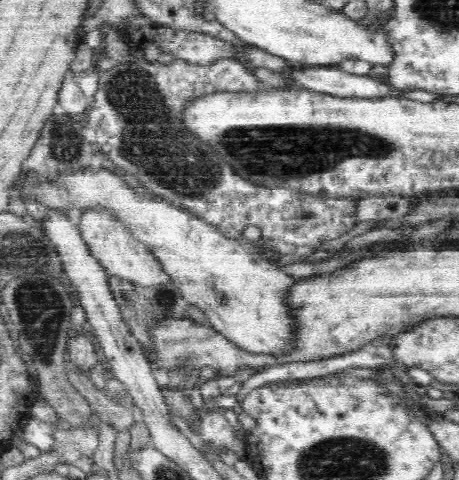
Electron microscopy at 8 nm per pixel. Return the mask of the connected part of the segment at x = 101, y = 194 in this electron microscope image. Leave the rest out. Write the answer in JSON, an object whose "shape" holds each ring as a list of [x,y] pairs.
{"shape":[[[76,168],[52,182],[40,178],[38,184],[20,178],[11,187],[14,198],[32,198],[64,215],[68,215],[70,206],[112,214],[134,239],[149,248],[171,277],[170,284],[178,294],[189,305],[203,310],[220,335],[253,353],[280,354],[290,348],[293,319],[289,318],[282,295],[293,284],[294,277],[285,273],[281,265],[270,264],[258,254],[248,254],[238,240],[224,236],[216,227],[186,212],[186,208],[132,190],[120,176],[104,168],[98,172],[92,168]]]}

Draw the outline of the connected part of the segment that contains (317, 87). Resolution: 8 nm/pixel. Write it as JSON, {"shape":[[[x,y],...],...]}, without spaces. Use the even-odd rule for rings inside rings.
{"shape":[[[338,65],[314,66],[300,72],[286,72],[291,84],[302,89],[340,96],[340,98],[380,98],[390,96],[392,86],[368,75],[344,72]]]}

